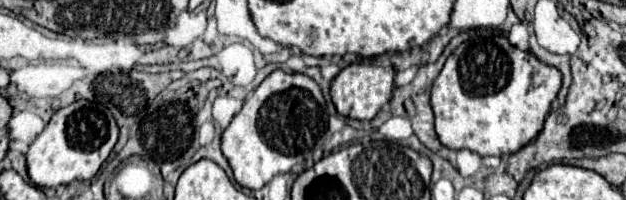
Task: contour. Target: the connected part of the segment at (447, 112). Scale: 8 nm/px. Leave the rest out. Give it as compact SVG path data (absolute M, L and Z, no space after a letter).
M507 35L469 39L451 53L433 83L435 133L449 149L471 149L481 157L513 155L531 139L537 139L559 87L561 73L537 61L531 51L513 47Z

